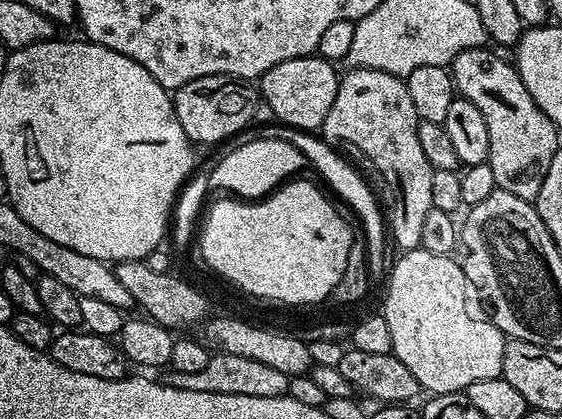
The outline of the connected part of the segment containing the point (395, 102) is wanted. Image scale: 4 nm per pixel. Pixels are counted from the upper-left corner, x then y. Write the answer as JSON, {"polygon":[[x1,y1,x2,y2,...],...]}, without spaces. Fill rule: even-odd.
{"polygon":[[352,68,342,73,337,98,333,98,333,106,329,106,329,114,321,129,322,139,357,166,358,171,373,185,378,199,386,207,388,204,392,208,392,216,387,220,389,236,403,250,419,247,421,225,433,202,433,169,429,158,425,158,425,153,421,151,421,142,417,138,419,121,417,110,413,110,413,101,409,98,406,79,385,74,381,70]]}

